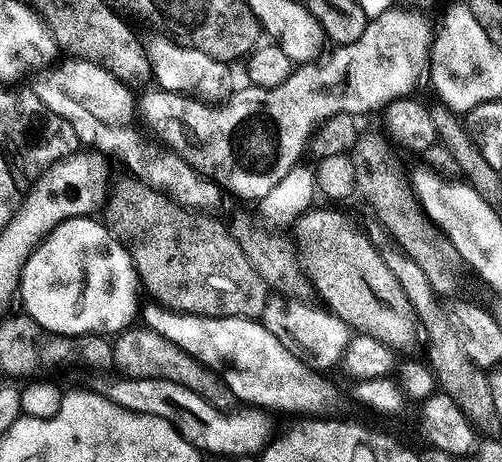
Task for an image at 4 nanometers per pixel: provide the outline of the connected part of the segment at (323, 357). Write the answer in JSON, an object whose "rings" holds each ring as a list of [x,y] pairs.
{"rings":[[[277,294],[267,295],[266,302],[262,305],[260,319],[262,325],[278,338],[293,355],[298,356],[302,361],[309,362],[318,370],[328,370],[326,368],[332,367],[333,364],[335,367],[341,361],[352,337],[352,330],[343,320],[333,316],[325,307],[317,306],[318,308],[313,308],[312,305],[306,303],[310,302],[302,298],[287,298]]]}

